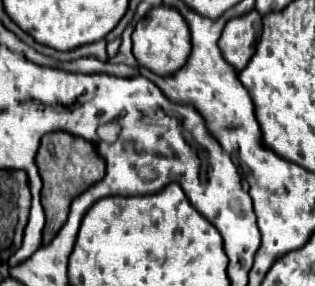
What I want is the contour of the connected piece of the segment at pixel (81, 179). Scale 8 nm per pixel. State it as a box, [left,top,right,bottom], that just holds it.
[37,132,105,244]

